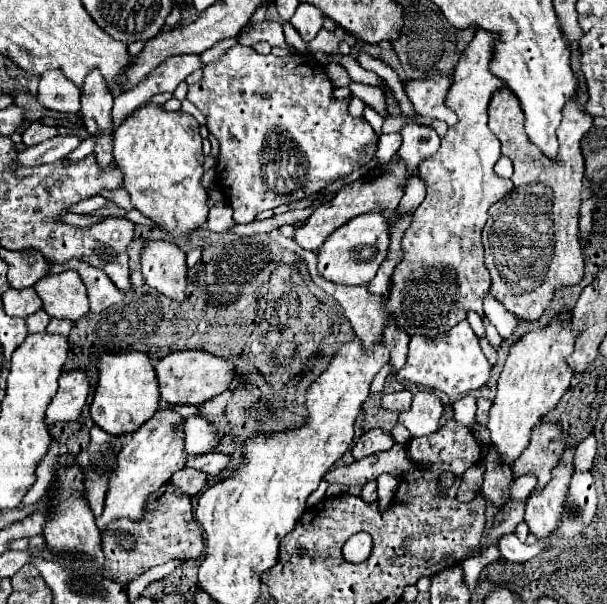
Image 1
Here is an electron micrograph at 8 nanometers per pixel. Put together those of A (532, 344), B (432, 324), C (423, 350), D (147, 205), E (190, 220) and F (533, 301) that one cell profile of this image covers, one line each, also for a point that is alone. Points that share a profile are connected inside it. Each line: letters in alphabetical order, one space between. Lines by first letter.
A
B
C
D E
F

